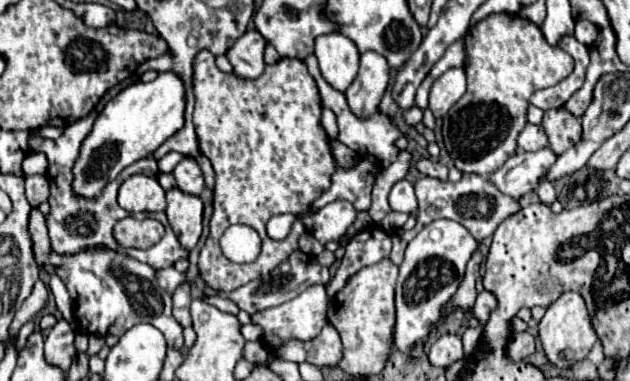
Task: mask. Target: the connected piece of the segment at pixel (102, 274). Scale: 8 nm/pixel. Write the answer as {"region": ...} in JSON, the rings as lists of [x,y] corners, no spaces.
{"region":[[[39,209],[31,211],[31,241],[35,245],[35,259],[39,261],[39,267],[47,273],[57,273],[67,285],[75,317],[83,329],[89,333],[111,333],[121,337],[137,323],[151,323],[165,335],[169,347],[183,347],[183,327],[171,315],[171,295],[159,289],[155,271],[149,265],[109,249],[87,249],[87,253],[79,253],[75,257],[59,257],[49,247],[45,219]]]}

